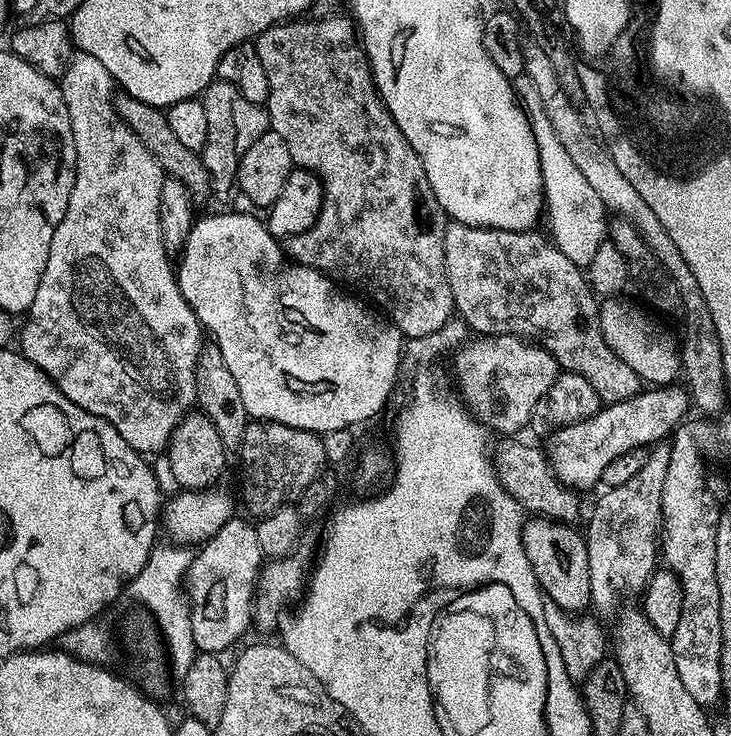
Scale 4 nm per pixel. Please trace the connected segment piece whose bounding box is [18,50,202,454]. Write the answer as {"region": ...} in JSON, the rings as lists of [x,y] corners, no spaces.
{"region":[[[83,50],[77,51],[69,60],[66,70],[58,77],[60,93],[66,102],[66,110],[70,114],[70,126],[72,127],[72,141],[76,147],[76,181],[70,190],[70,202],[62,222],[58,222],[58,230],[54,230],[54,238],[50,238],[50,254],[46,258],[46,270],[42,274],[42,282],[38,282],[38,294],[34,294],[34,302],[29,306],[24,329],[19,329],[18,345],[19,351],[26,359],[38,366],[38,370],[45,372],[74,402],[74,406],[82,406],[90,414],[98,418],[108,420],[122,438],[133,450],[141,454],[160,454],[168,447],[168,441],[172,439],[172,431],[182,422],[182,418],[197,407],[196,402],[196,367],[202,347],[202,329],[200,319],[194,314],[192,307],[186,302],[186,298],[180,293],[180,287],[176,281],[174,264],[170,261],[169,253],[164,250],[162,242],[160,219],[158,218],[158,206],[162,198],[162,182],[166,173],[160,164],[150,154],[150,150],[128,128],[128,123],[122,120],[116,110],[114,103],[114,81],[110,70],[94,58],[94,54],[86,54]]]}

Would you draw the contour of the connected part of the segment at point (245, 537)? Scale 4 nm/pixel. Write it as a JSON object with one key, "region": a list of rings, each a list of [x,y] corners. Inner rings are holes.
{"region":[[[231,518],[216,536],[201,543],[188,567],[186,595],[192,610],[197,652],[224,654],[231,644],[239,645],[248,627],[253,627],[252,610],[266,557],[262,546],[258,546],[256,524],[251,519],[243,519]]]}

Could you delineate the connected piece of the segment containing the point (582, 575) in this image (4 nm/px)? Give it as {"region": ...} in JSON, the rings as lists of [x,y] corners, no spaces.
{"region":[[[546,516],[525,519],[522,530],[522,546],[535,583],[539,584],[541,593],[547,599],[562,606],[562,610],[569,614],[583,613],[592,602],[588,541],[581,533],[579,536],[576,530]]]}

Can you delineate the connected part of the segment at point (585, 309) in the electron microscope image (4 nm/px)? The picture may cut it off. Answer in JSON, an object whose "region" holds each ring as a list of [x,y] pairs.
{"region":[[[455,222],[449,223],[445,227],[444,265],[446,266],[446,278],[450,282],[450,290],[452,291],[452,303],[459,319],[471,331],[473,328],[473,333],[476,334],[486,336],[519,336],[529,342],[539,344],[540,347],[552,355],[561,369],[582,374],[582,378],[586,378],[586,382],[590,382],[590,386],[594,386],[594,390],[600,395],[601,401],[615,402],[636,395],[642,388],[640,376],[634,374],[634,370],[630,370],[630,366],[626,366],[626,362],[622,362],[622,358],[618,358],[618,354],[614,354],[614,350],[610,350],[610,346],[606,346],[606,338],[602,338],[602,330],[600,329],[600,304],[598,303],[596,293],[588,285],[587,275],[581,271],[578,265],[570,262],[570,258],[566,258],[566,254],[562,254],[562,250],[558,250],[547,235],[541,234],[539,236],[538,233],[539,231],[536,230],[515,232],[514,230],[502,230],[501,228],[475,228],[469,224],[457,224]]]}

